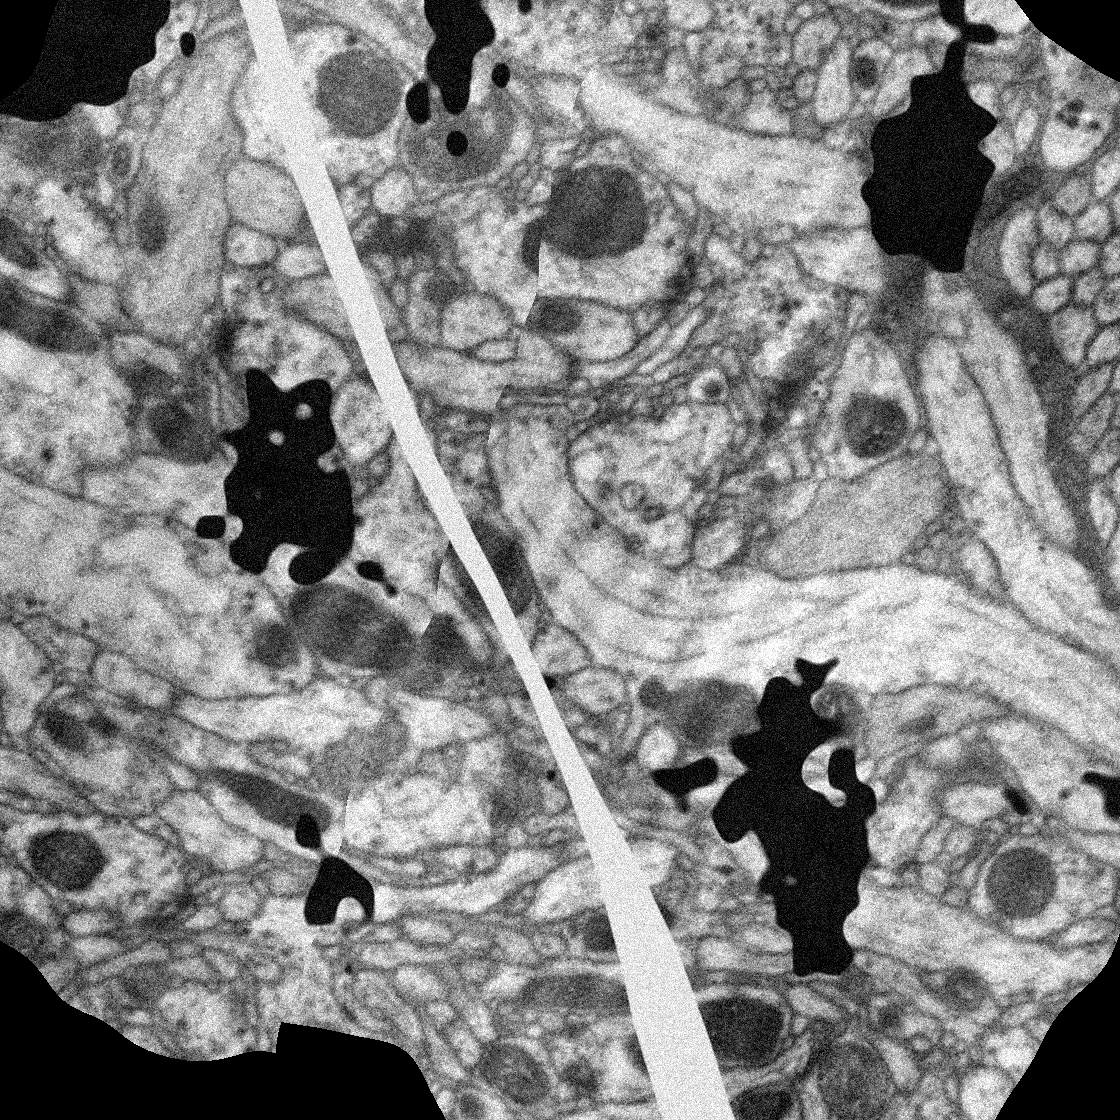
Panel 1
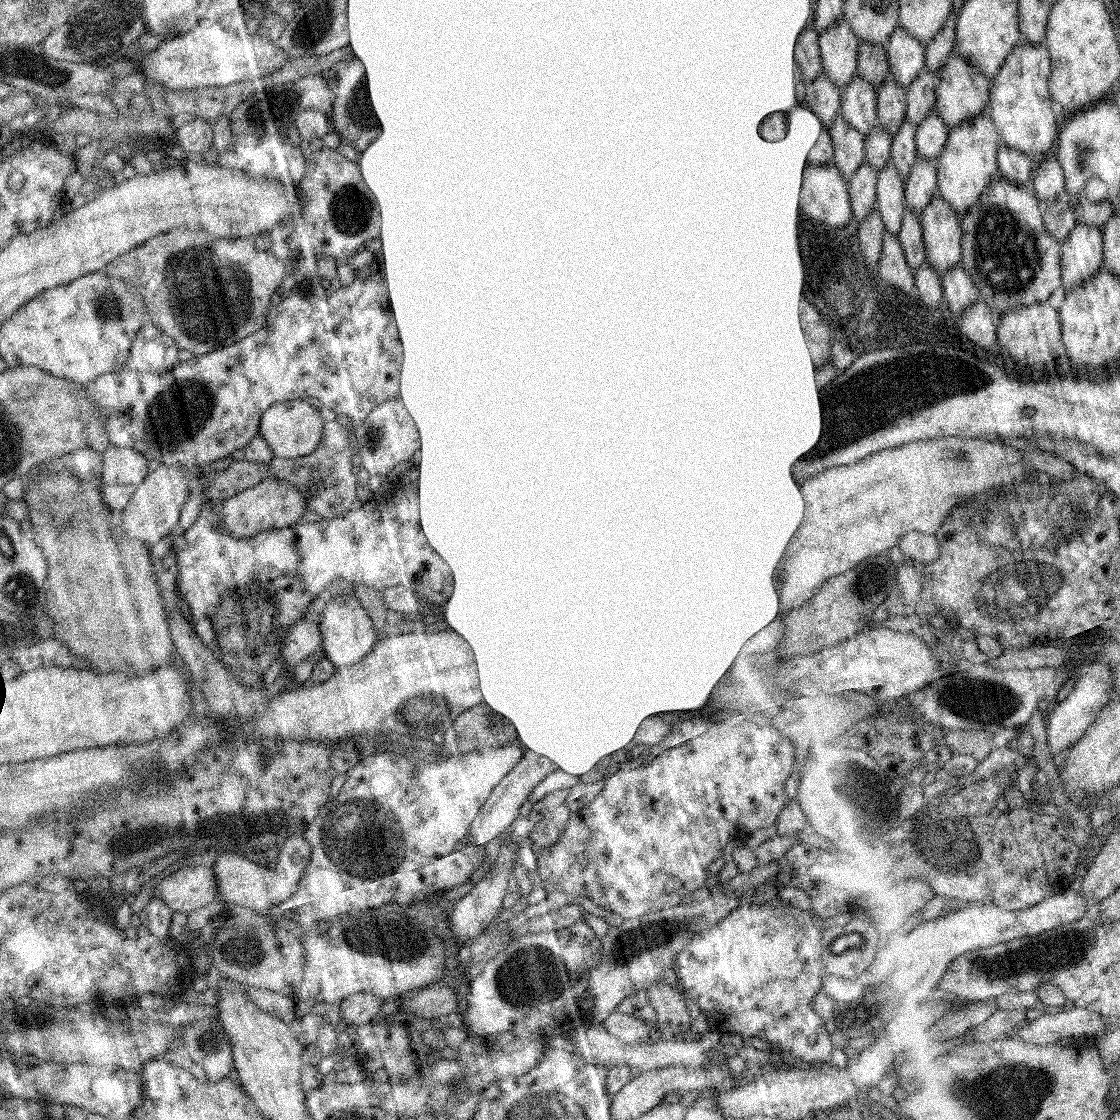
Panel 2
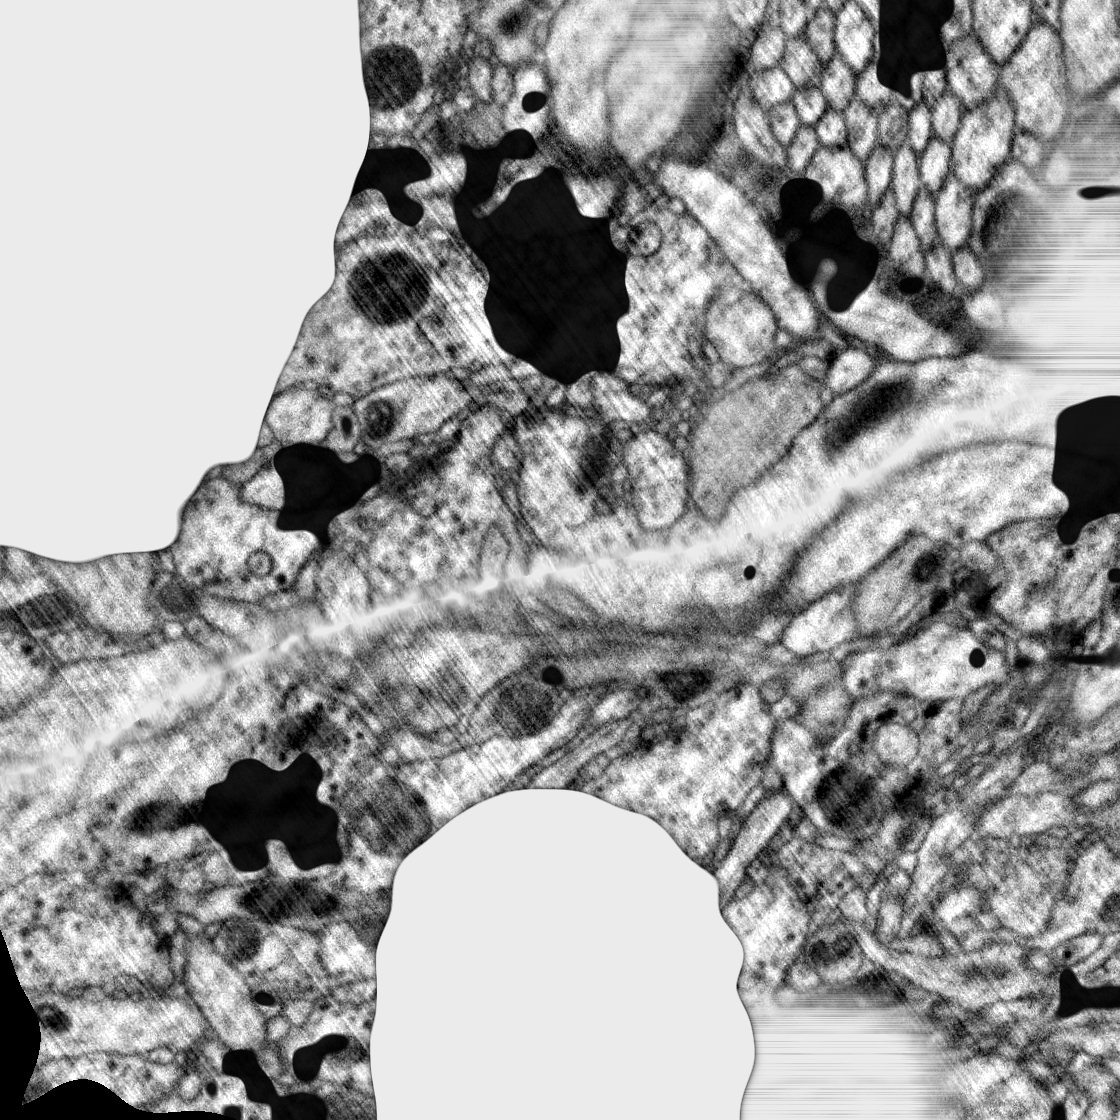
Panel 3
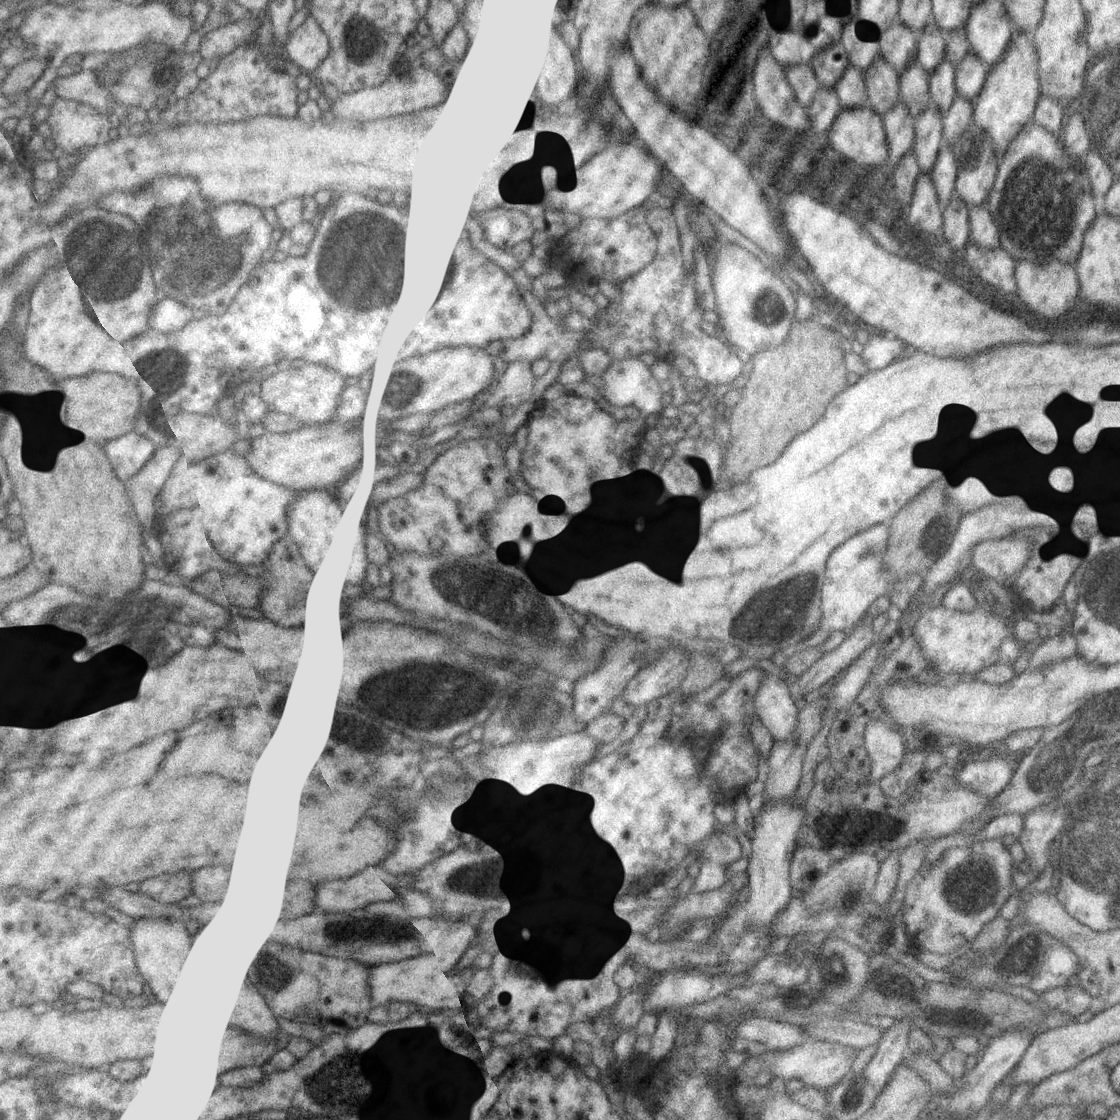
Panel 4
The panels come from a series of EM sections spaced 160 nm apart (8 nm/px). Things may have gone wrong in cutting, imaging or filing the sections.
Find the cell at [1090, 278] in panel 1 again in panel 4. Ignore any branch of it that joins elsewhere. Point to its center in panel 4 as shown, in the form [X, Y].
[850, 89]

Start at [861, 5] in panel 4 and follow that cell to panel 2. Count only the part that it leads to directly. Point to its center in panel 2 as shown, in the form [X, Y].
[839, 46]

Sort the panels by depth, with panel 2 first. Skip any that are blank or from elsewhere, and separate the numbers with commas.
2, 3, 4, 1

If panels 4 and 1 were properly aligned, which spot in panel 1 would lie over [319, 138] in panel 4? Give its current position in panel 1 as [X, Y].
[638, 91]

